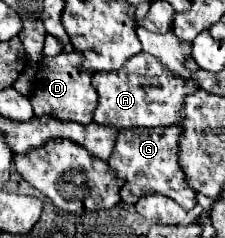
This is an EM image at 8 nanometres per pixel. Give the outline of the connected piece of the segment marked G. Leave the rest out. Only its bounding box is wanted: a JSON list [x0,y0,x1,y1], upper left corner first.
[110,127,196,211]

